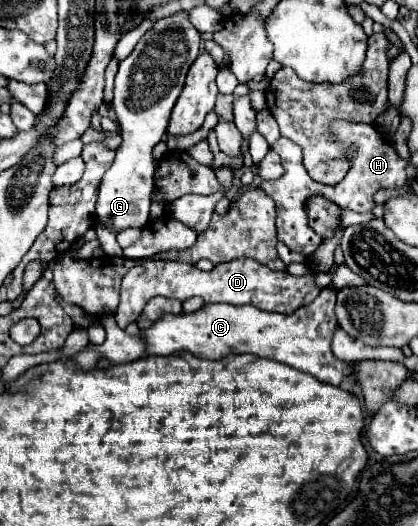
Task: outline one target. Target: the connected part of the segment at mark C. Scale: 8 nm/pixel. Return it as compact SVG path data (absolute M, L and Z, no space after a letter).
M325 288L313 304L299 308L295 314L263 312L255 306L231 306L231 304L205 304L195 314L163 316L151 328L141 332L147 354L169 356L173 352L191 352L197 358L221 360L229 354L255 354L261 358L283 362L295 370L313 374L317 380L339 386L345 376L353 374L353 364L335 358L331 350L333 332L339 328L335 308L335 290Z

